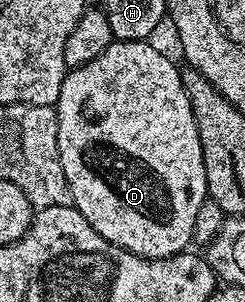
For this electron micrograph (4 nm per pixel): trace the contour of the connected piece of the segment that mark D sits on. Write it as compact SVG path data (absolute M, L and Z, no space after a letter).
M113 39L112 44L106 46L106 50L102 50L102 54L98 54L98 58L65 71L62 90L54 105L58 118L58 154L62 162L62 170L66 174L66 182L70 182L72 207L80 211L82 218L86 218L86 222L90 222L90 226L94 226L94 230L98 230L98 234L102 234L102 238L106 238L106 242L151 260L170 258L174 254L185 251L193 243L194 218L198 218L198 209L202 206L202 202L209 199L206 167L203 166L202 143L199 141L194 110L191 108L186 90L183 89L180 75L181 69L176 68L175 62L170 57L163 56L152 45L152 42Z

